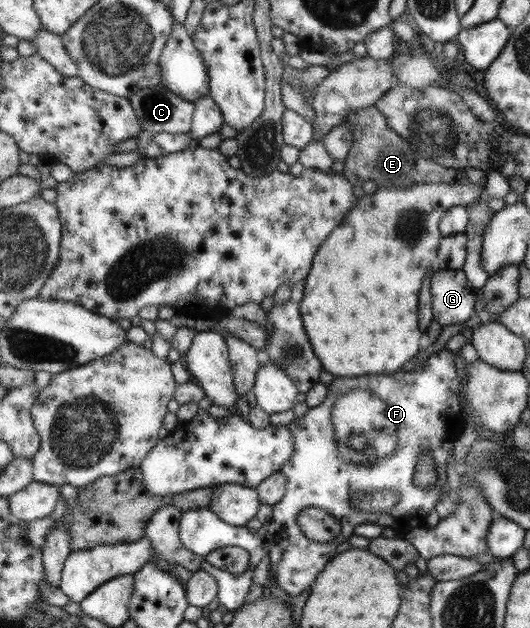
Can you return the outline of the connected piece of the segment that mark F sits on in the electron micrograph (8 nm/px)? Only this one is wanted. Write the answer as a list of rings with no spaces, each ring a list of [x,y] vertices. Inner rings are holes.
[[[442,349],[427,358],[417,371],[403,370],[386,375],[367,375],[343,378],[343,388],[350,390],[343,394],[341,380],[333,377],[326,386],[326,397],[319,406],[308,407],[309,410],[301,418],[296,418],[287,427],[294,440],[294,453],[279,470],[286,478],[286,491],[279,503],[272,506],[271,518],[260,528],[250,531],[243,526],[231,526],[219,520],[208,507],[184,511],[180,516],[179,539],[180,543],[193,554],[203,558],[211,550],[221,547],[237,547],[248,552],[249,566],[241,574],[225,573],[221,568],[214,568],[207,563],[201,569],[210,574],[218,586],[217,602],[223,611],[236,611],[243,605],[243,600],[251,586],[252,572],[257,563],[267,556],[269,558],[268,574],[277,588],[286,592],[292,598],[305,592],[323,566],[332,560],[339,540],[347,540],[353,536],[353,528],[359,524],[374,523],[381,528],[391,528],[396,536],[407,537],[415,534],[418,529],[424,528],[425,516],[434,508],[441,496],[441,487],[446,483],[445,468],[453,441],[459,430],[467,422],[460,411],[461,404],[456,395],[458,389],[458,374],[455,367],[455,355]],[[421,453],[429,453],[436,470],[436,483],[432,488],[417,488],[413,484],[416,458]],[[390,490],[396,494],[396,501],[390,511],[384,513],[370,513],[356,509],[351,503],[354,494],[370,494],[370,492],[385,492]],[[304,506],[314,506],[328,512],[340,524],[341,532],[331,541],[319,544],[305,538],[296,523],[297,513]]]

